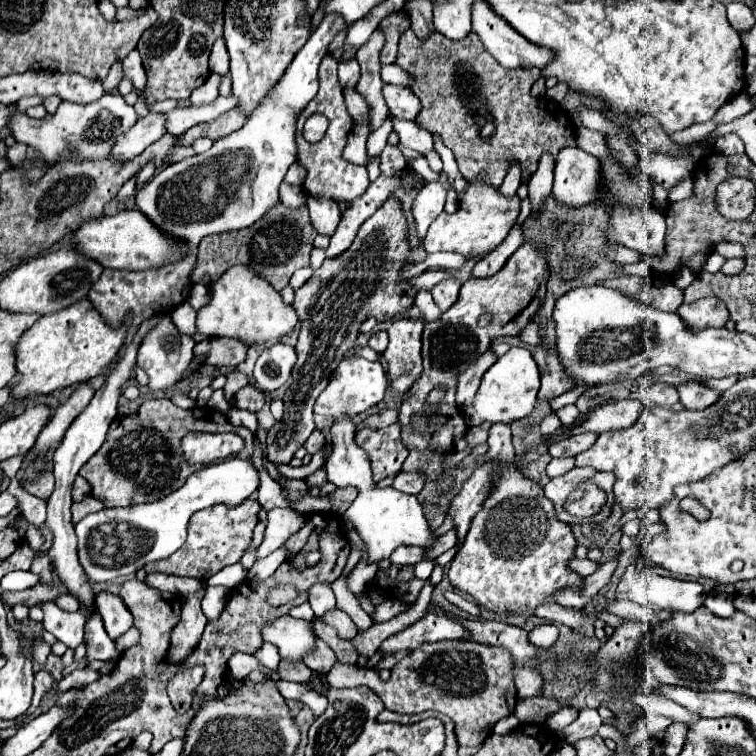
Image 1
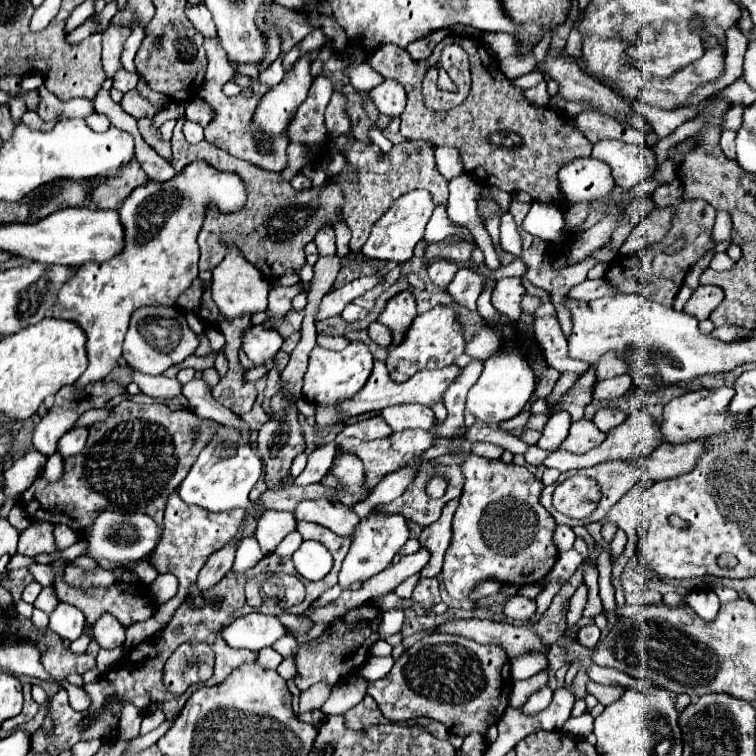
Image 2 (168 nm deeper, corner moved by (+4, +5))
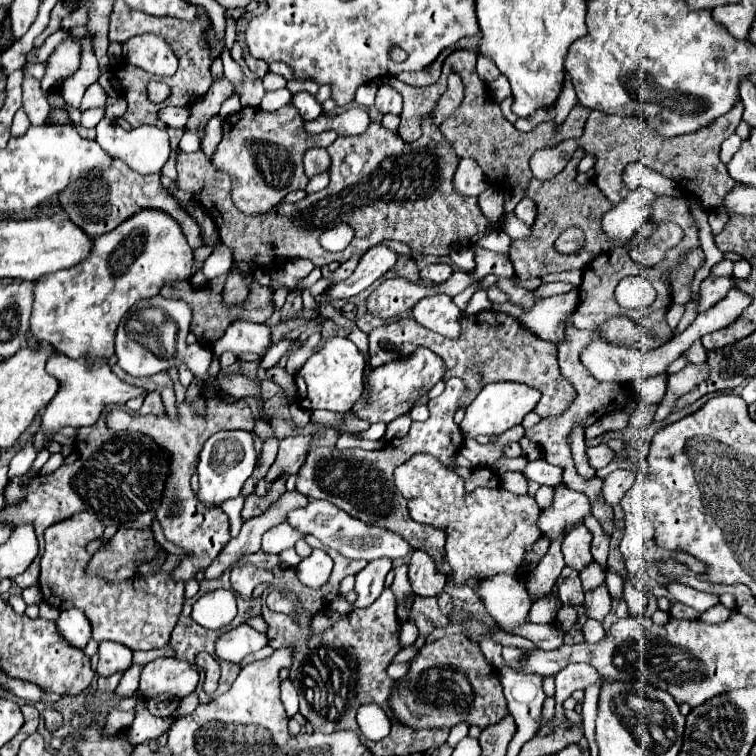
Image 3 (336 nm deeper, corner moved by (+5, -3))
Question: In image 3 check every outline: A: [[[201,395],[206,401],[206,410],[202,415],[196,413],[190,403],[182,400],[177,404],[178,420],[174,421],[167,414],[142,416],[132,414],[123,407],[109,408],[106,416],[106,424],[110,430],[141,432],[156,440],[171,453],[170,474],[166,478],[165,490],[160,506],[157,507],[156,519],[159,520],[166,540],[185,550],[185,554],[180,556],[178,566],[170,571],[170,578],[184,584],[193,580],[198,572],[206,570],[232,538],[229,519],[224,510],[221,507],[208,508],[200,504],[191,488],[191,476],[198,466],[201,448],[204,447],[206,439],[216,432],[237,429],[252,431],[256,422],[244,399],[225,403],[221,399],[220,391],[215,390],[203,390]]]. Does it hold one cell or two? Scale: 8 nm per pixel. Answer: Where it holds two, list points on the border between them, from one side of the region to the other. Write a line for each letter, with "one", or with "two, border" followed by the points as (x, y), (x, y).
A: one

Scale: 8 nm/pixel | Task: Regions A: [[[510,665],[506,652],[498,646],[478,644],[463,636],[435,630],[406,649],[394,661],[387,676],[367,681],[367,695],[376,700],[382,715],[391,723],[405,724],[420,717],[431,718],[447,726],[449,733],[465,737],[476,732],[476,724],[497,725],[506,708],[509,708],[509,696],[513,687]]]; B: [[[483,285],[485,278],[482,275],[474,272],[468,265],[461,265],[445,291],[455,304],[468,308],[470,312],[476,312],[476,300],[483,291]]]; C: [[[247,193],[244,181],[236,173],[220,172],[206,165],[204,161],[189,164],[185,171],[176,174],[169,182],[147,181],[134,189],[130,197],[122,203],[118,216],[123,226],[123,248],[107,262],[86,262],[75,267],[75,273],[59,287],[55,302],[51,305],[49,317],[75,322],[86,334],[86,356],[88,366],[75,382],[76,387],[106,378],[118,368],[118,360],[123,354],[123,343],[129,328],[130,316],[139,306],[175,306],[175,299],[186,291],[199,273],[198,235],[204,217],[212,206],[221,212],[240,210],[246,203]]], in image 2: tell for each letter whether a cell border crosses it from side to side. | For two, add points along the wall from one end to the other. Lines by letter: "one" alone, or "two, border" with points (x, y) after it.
A: one
B: one
C: one

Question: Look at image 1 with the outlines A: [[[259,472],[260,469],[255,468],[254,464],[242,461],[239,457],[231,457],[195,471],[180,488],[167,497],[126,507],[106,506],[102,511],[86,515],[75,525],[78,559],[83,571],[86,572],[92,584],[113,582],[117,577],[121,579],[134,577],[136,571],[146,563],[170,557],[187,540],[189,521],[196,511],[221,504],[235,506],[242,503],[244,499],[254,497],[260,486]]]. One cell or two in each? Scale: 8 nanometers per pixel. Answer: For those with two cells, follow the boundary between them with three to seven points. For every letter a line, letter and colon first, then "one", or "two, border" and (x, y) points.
A: one

